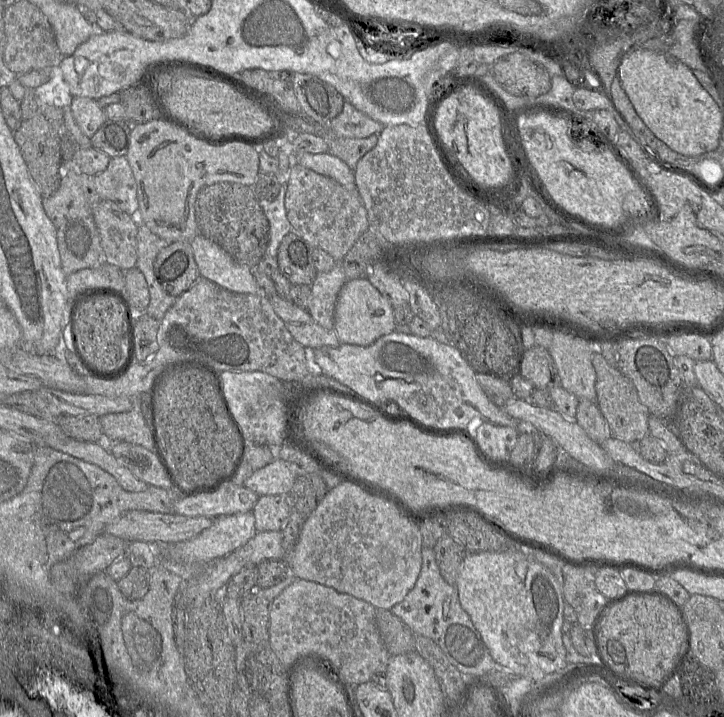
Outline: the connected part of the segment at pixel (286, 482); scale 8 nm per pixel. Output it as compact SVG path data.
M273 459L266 466L255 470L243 486L261 495L288 495L297 475L288 464L279 459Z

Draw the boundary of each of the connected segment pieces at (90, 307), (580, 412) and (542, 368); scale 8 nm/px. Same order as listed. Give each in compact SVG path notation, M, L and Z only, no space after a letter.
M96 296L79 304L73 322L77 349L84 362L96 370L117 369L127 353L126 315L122 303L109 296Z
M579 400L575 421L598 444L612 437L609 425L596 402Z
M541 346L523 350L519 374L530 381L536 389L549 391L561 386L551 355L547 348Z

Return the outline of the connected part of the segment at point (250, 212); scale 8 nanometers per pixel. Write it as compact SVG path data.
M216 183L203 187L195 200L198 233L215 241L237 262L251 269L261 261L269 241L269 222L249 186Z

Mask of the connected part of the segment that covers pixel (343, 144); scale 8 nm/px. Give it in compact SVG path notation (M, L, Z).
M378 135L367 138L328 138L329 151L333 156L344 161L351 170L356 169L358 161L378 142Z

